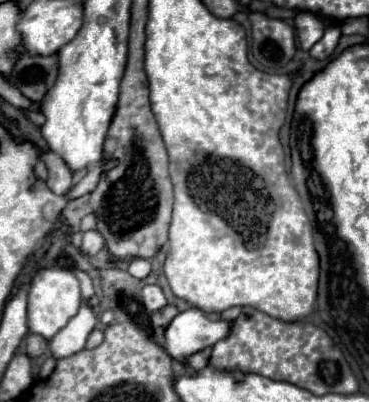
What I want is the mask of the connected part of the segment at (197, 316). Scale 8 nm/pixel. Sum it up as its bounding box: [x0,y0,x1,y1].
[161,307,231,365]

